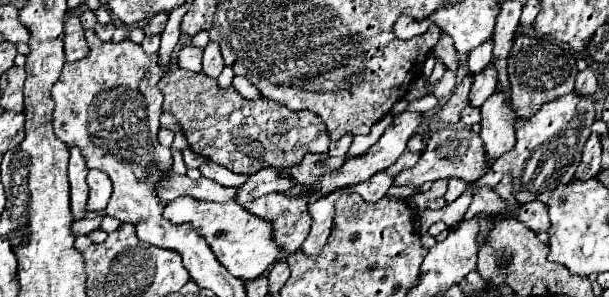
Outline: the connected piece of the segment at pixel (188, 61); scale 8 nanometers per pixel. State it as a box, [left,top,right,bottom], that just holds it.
[178,45,202,73]

